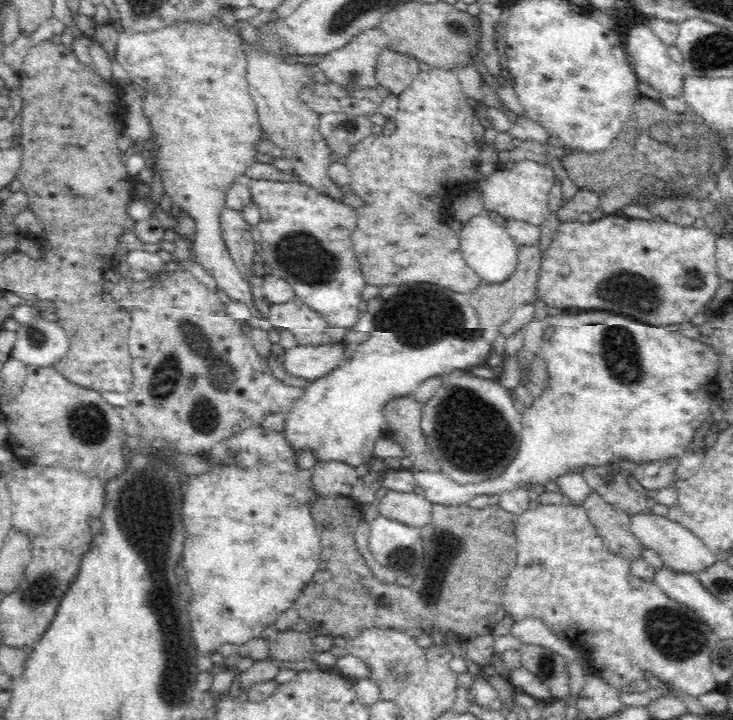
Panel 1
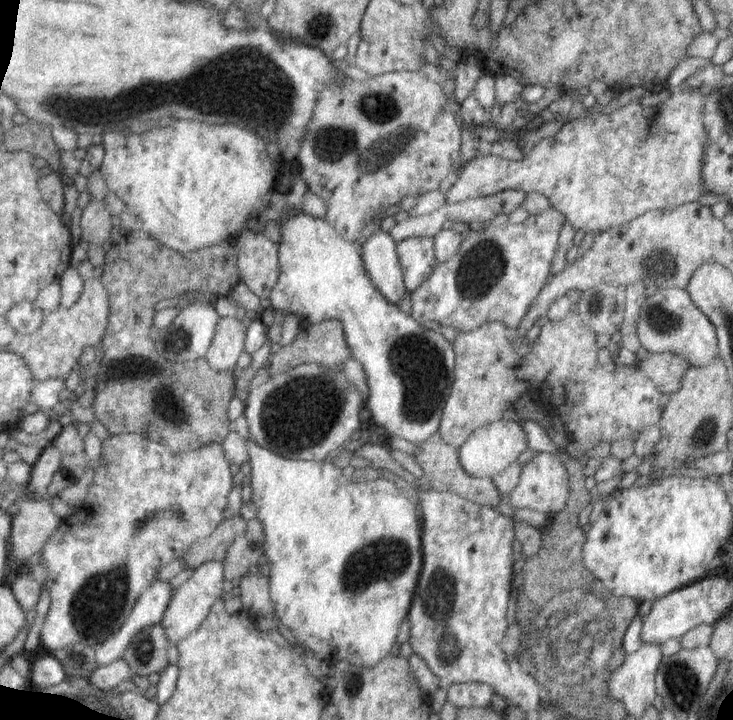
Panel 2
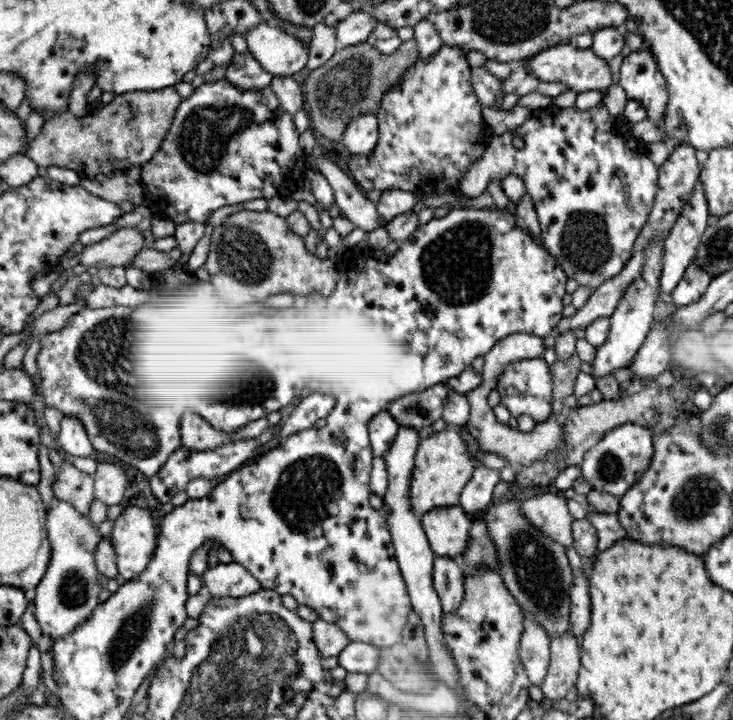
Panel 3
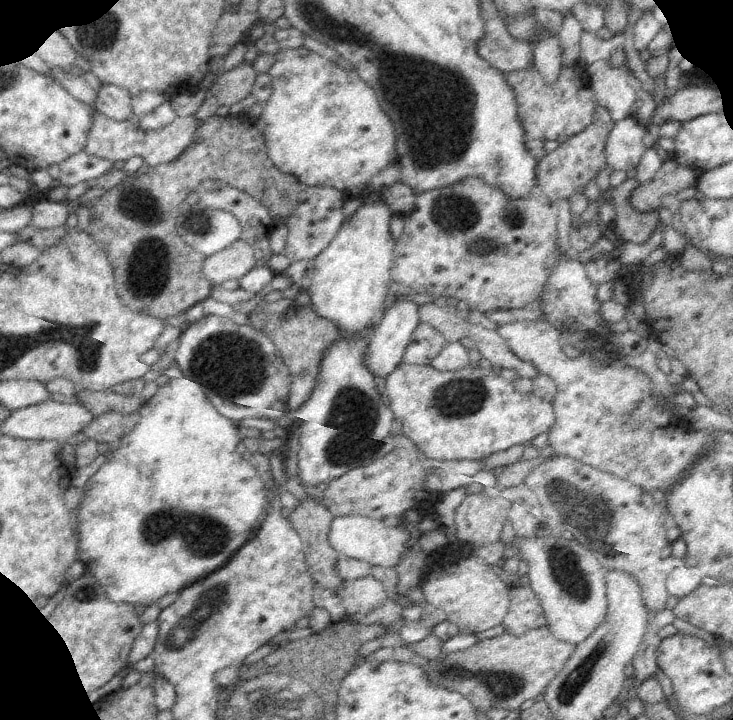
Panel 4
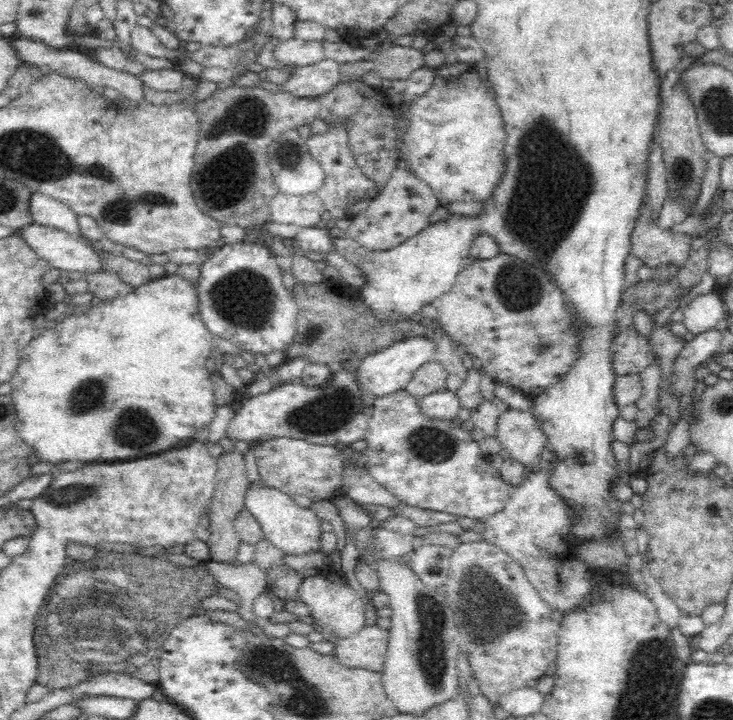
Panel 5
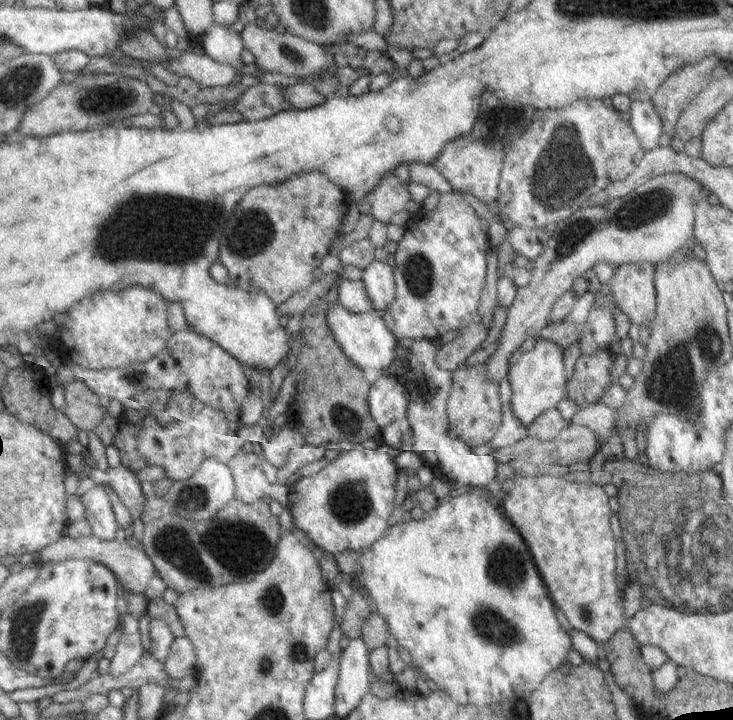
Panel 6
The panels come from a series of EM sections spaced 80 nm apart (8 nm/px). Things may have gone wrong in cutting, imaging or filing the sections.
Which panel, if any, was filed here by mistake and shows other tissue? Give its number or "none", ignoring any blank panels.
3

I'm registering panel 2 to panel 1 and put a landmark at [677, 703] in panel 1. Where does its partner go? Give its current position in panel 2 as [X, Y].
[29, 607]

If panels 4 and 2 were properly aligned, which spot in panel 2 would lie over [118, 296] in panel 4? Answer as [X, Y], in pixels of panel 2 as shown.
[169, 450]

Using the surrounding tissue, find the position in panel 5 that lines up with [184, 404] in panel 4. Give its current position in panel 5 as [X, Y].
[181, 300]

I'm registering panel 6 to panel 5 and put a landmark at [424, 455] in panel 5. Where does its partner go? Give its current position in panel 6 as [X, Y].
[432, 278]

